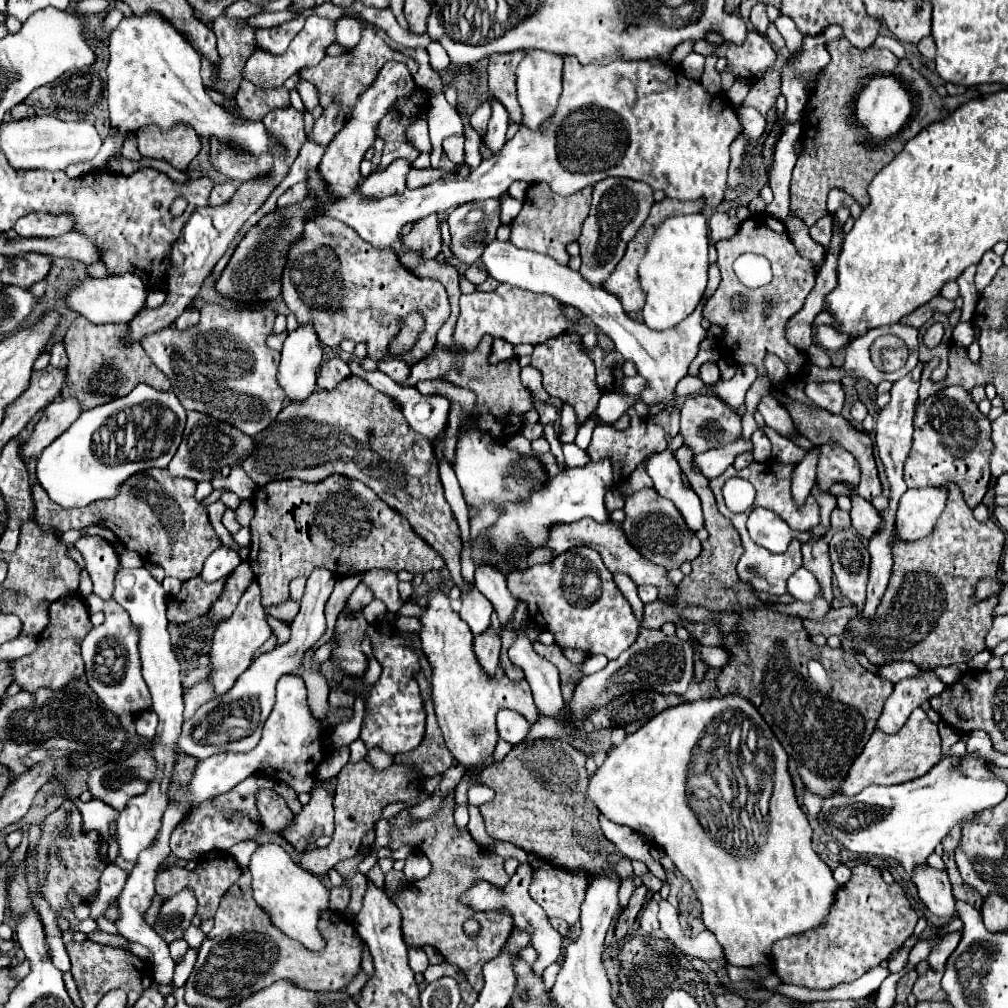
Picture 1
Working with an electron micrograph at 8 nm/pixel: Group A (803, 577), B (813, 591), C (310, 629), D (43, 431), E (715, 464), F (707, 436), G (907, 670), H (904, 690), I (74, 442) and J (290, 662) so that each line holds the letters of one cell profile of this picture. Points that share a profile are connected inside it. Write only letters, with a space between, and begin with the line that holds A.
A B
C J
D
E
F
G
H
I

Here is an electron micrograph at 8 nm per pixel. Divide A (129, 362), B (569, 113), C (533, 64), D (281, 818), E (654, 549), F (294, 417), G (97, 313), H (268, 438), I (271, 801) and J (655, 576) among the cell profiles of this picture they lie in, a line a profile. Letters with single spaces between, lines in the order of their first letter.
A
B
C
D I
E
F H
G
J

